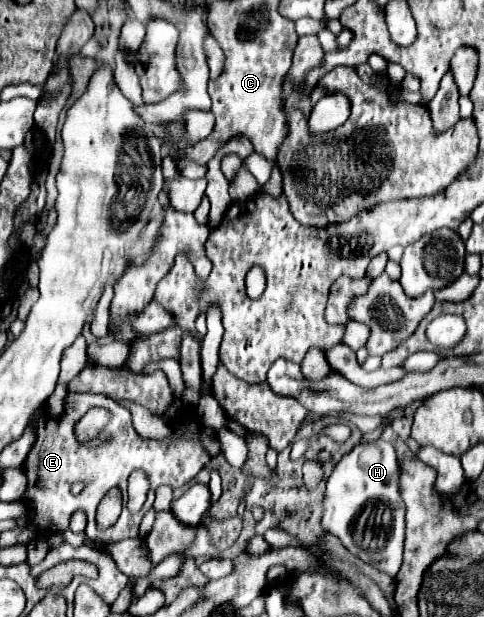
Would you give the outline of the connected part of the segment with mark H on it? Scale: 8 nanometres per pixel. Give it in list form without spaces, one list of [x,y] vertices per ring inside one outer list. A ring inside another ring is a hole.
[[[385,441],[359,443],[335,465],[327,479],[321,527],[337,535],[341,543],[363,561],[395,577],[403,559],[405,505],[399,489],[399,459],[395,447]]]

